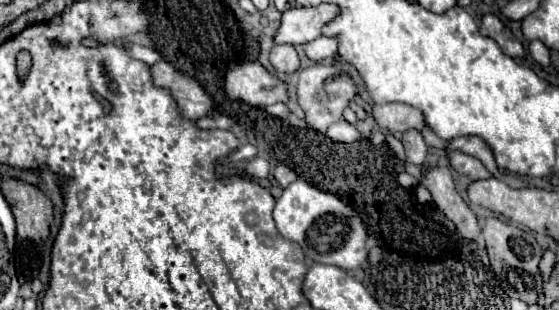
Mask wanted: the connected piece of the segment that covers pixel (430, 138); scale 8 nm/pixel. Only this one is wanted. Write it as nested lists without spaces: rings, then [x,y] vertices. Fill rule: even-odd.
[[[428,126],[422,130],[422,138],[424,138],[424,142],[428,144],[428,146],[432,146],[432,148],[446,148],[446,140],[440,140]]]

